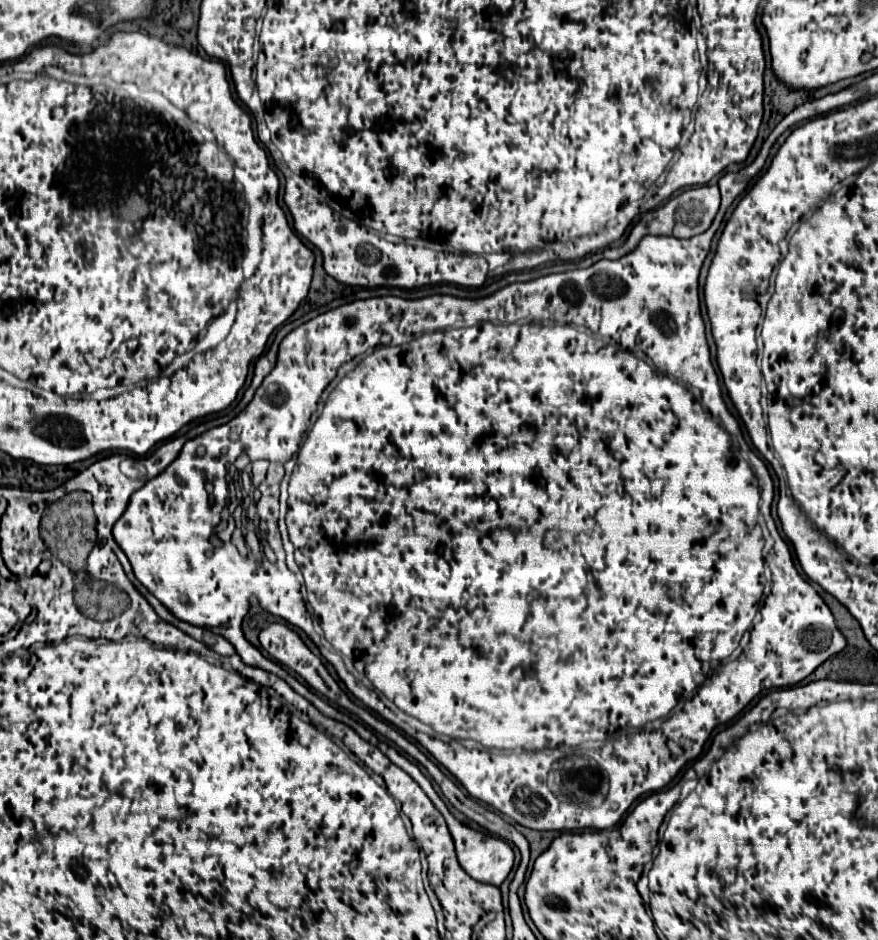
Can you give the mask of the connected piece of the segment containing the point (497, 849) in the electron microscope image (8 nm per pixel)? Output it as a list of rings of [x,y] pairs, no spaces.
[[[344,712],[344,724],[348,724],[352,730],[356,730],[366,742],[370,742],[370,744],[374,744],[374,746],[378,746],[396,766],[400,766],[404,772],[408,772],[412,778],[414,778],[414,782],[418,782],[420,784],[420,788],[426,792],[426,796],[434,802],[434,806],[438,808],[438,812],[444,816],[444,820],[446,820],[446,824],[448,824],[448,830],[450,830],[450,834],[452,834],[452,838],[454,838],[454,844],[456,844],[456,856],[458,856],[458,862],[460,862],[460,866],[464,868],[464,872],[468,874],[468,876],[472,876],[474,880],[478,880],[478,882],[484,882],[484,884],[492,884],[492,886],[500,886],[506,878],[508,878],[508,874],[510,874],[510,870],[514,865],[514,852],[511,848],[510,844],[504,842],[500,838],[493,837],[492,835],[485,832],[478,832],[478,830],[472,830],[472,828],[468,828],[468,826],[464,826],[464,824],[460,824],[456,818],[450,813],[442,798],[438,796],[436,790],[431,787],[430,780],[420,771],[418,765],[396,751],[393,747],[389,745],[381,743],[374,734],[370,734],[370,730],[368,728],[362,728],[362,724],[358,724],[356,720],[350,720],[350,716],[346,716],[346,712]]]

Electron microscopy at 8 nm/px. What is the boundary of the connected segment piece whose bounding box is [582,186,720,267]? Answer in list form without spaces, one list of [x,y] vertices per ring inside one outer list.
[[[700,186],[700,188],[684,190],[682,194],[670,198],[664,206],[646,212],[646,214],[640,218],[640,222],[632,228],[632,232],[630,232],[630,236],[628,236],[628,240],[626,240],[624,244],[618,247],[611,246],[610,249],[608,247],[604,249],[603,252],[596,253],[596,256],[591,258],[591,262],[587,263],[589,259],[586,259],[585,262],[582,263],[582,266],[587,267],[590,263],[592,265],[592,263],[596,262],[596,259],[598,261],[600,258],[609,260],[619,259],[620,256],[632,252],[632,250],[638,246],[638,242],[640,242],[646,234],[654,234],[654,236],[674,236],[674,238],[692,238],[692,236],[696,236],[696,234],[702,234],[704,230],[710,228],[710,224],[712,224],[716,212],[718,212],[718,206],[720,206],[720,190],[718,190],[718,186]]]

